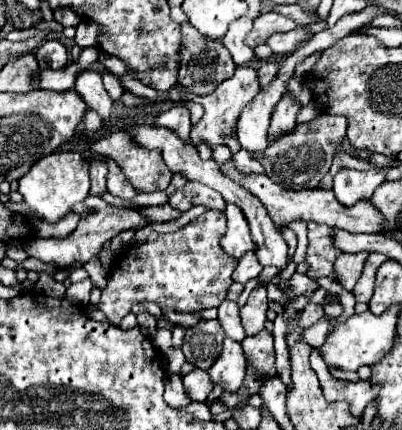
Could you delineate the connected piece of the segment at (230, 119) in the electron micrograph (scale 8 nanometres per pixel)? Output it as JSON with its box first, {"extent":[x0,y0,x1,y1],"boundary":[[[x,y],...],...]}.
{"extent":[179,66,261,154],"boundary":[[[239,66],[239,68],[235,70],[235,76],[229,78],[229,80],[225,80],[221,86],[217,86],[217,90],[215,90],[213,94],[209,94],[209,96],[191,96],[191,94],[185,94],[183,88],[179,86],[179,92],[181,92],[187,100],[201,104],[203,110],[205,110],[201,122],[191,128],[191,144],[195,144],[195,146],[199,146],[201,142],[225,144],[225,146],[229,146],[229,150],[235,154],[235,152],[241,148],[241,144],[239,144],[237,138],[235,138],[237,118],[239,118],[241,110],[245,108],[245,104],[251,102],[259,90],[261,90],[261,86],[259,86],[259,76],[257,76],[257,70],[251,68],[251,66]]]}

